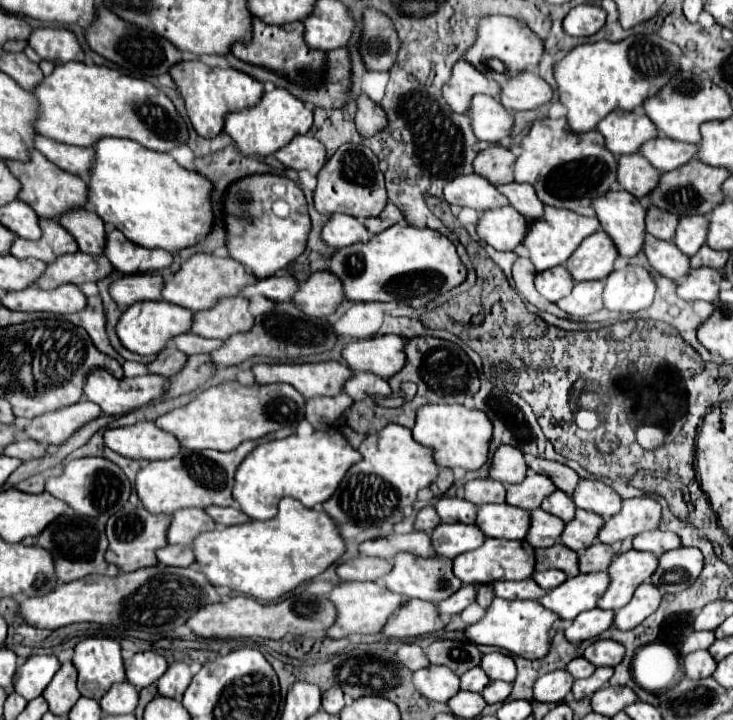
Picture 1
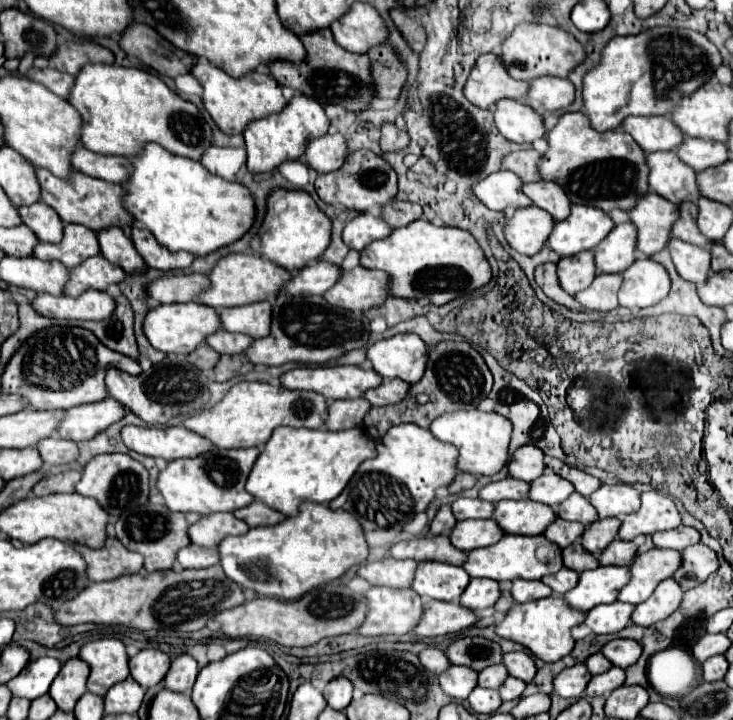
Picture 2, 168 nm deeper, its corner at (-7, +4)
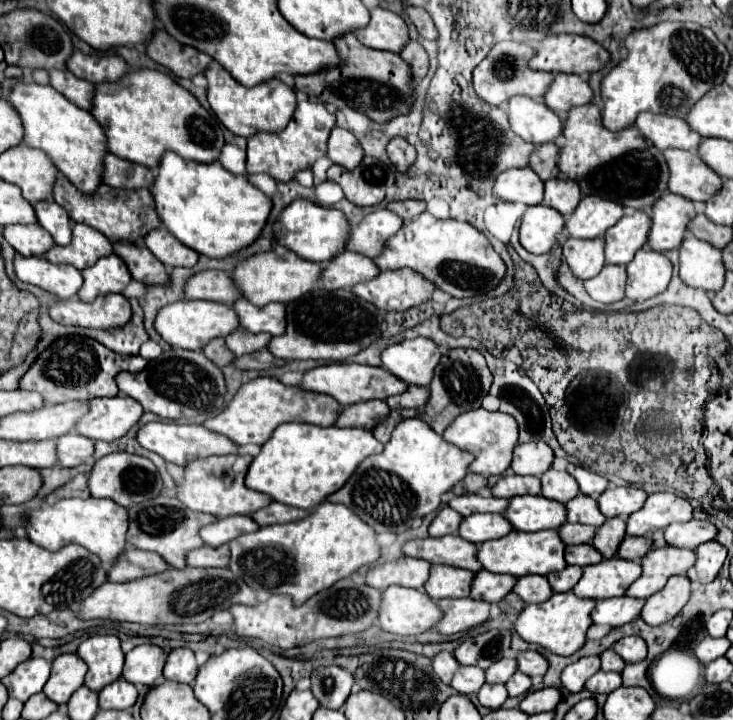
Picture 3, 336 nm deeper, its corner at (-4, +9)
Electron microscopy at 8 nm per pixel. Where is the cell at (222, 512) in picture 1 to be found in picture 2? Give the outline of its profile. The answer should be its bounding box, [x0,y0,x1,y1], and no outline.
[233,502,287,528]

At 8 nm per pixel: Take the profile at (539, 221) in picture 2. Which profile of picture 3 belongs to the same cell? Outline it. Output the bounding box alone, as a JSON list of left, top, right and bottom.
[520,205,564,253]

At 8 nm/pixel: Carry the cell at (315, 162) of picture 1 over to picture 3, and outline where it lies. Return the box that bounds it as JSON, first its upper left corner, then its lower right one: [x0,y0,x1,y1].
[326,127,364,169]

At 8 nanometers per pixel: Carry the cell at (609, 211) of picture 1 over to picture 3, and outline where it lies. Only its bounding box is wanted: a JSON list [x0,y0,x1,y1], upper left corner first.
[648,193,696,251]

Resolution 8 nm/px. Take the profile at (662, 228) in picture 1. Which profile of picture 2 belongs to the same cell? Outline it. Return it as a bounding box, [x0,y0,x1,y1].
[673,202,711,246]

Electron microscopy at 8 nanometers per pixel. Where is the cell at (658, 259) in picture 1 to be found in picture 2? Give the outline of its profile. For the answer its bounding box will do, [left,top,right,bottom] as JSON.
[667,238,711,284]

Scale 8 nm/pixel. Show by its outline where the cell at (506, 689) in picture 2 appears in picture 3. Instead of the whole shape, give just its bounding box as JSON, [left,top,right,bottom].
[506,671,532,697]

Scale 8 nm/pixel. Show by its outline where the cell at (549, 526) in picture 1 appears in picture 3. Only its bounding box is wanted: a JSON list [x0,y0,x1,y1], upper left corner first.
[558,523,596,545]

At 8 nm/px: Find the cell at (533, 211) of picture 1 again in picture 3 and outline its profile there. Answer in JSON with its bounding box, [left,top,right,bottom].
[544,179,580,217]

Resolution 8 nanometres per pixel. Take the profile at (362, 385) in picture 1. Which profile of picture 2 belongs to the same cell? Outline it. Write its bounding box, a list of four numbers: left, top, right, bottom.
[365,380,409,406]

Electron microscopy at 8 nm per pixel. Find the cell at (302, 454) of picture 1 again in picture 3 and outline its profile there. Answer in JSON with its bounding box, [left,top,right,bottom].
[246,423,382,509]

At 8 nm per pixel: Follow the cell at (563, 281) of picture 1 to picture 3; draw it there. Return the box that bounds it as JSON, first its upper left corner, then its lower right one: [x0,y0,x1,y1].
[562,239,604,279]

